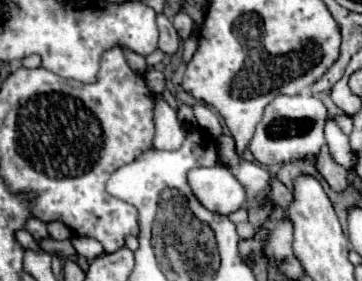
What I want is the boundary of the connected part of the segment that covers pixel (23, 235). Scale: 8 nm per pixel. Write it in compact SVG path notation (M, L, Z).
M21 230L16 233L17 240L22 245L22 247L26 247L28 249L38 251L41 250L38 243L34 240L32 235L26 230Z

